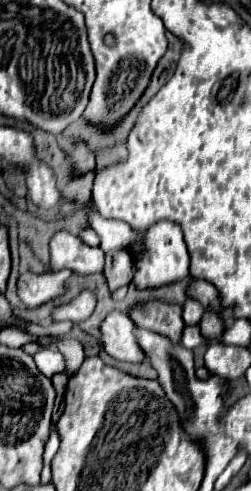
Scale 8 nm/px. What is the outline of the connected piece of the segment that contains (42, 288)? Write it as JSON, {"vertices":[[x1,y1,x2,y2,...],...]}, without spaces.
{"vertices":[[25,272,19,276,17,292,27,308,39,308,51,300,57,300,67,294,65,280,71,274,33,274]]}

